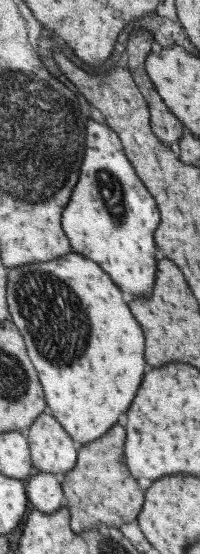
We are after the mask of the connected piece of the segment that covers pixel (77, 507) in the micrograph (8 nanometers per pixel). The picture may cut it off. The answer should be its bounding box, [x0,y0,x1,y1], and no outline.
[60,424,143,533]

